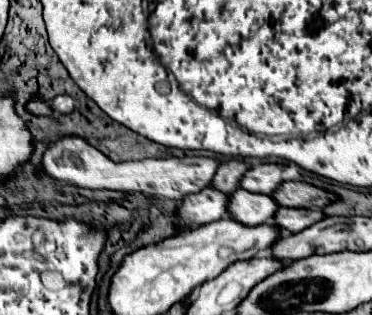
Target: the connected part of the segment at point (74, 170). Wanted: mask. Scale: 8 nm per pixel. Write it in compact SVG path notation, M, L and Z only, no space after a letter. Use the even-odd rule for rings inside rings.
M62 136L54 140L44 156L42 156L42 170L54 178L56 182L66 182L76 188L88 188L88 190L124 190L124 192L144 192L158 198L172 198L180 200L192 192L204 190L216 170L218 160L208 156L182 156L182 158L148 158L140 162L112 162L108 156L104 156L100 150L96 150L88 140L82 136Z

